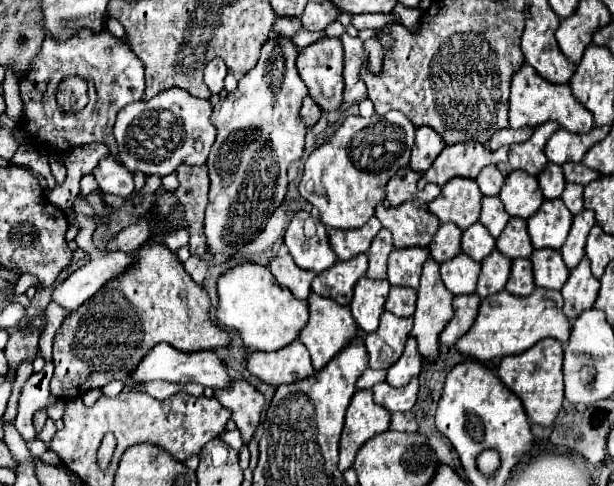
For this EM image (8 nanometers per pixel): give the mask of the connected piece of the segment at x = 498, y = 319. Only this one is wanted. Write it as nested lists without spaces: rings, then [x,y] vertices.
[[[536,288],[530,296],[512,296],[502,290],[494,298],[486,298],[480,304],[478,316],[472,328],[456,342],[456,350],[478,362],[488,362],[492,358],[504,358],[512,354],[522,354],[544,338],[556,338],[566,342],[570,336],[570,320],[562,312],[562,294],[556,290]]]

